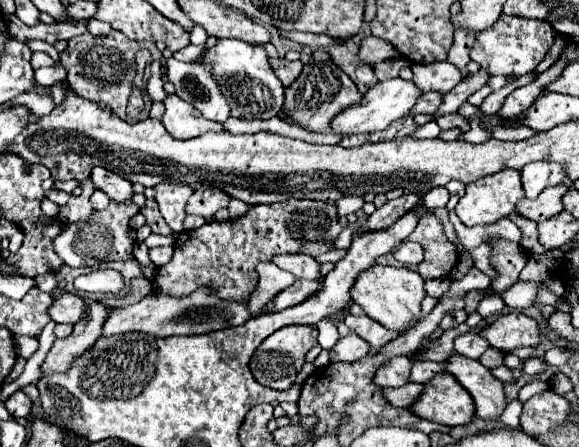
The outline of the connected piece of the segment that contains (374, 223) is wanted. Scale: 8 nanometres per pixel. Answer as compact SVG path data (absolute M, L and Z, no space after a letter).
M407 193L399 199L387 201L381 209L377 209L367 223L363 223L365 229L385 229L389 225L393 225L399 217L403 217L403 213L409 213L411 209L415 209L415 205L421 203L421 197L417 193Z

